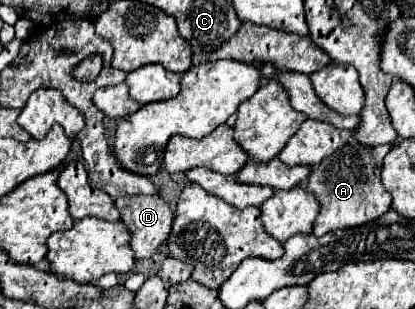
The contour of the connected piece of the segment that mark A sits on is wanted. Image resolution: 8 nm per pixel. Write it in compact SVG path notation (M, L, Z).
M352 137L342 149L338 149L338 153L332 153L330 157L326 157L326 161L312 169L306 189L318 197L322 207L320 215L314 221L312 233L316 237L336 229L364 225L372 219L378 219L390 209L392 197L380 183L382 159L390 149L392 145L380 145L378 149L362 149L362 145L358 145L358 141L354 141Z

